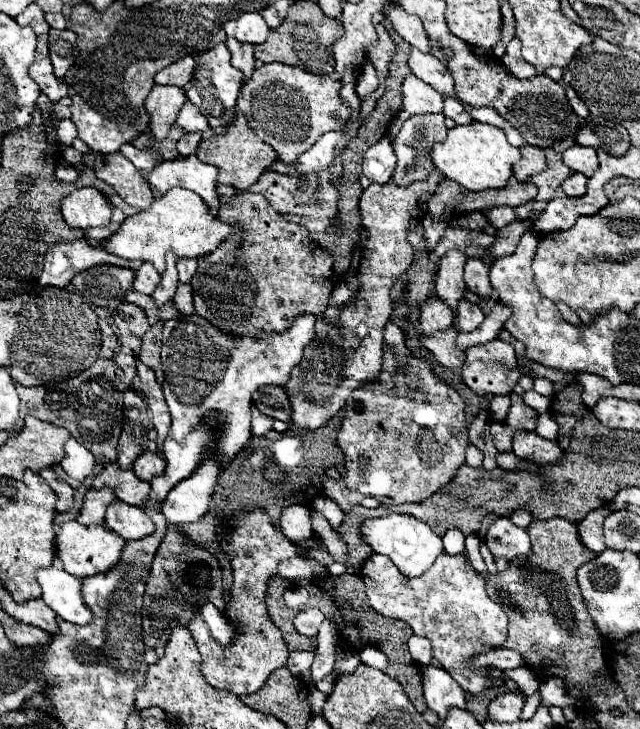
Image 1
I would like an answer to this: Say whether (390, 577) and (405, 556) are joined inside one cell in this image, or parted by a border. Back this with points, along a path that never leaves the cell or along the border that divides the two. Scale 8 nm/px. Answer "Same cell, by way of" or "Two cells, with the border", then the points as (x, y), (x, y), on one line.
Two cells, with the border (372, 554), (381, 554), (389, 557), (393, 565), (396, 565), (397, 569), (405, 577), (420, 577), (433, 566), (437, 557), (444, 552)

